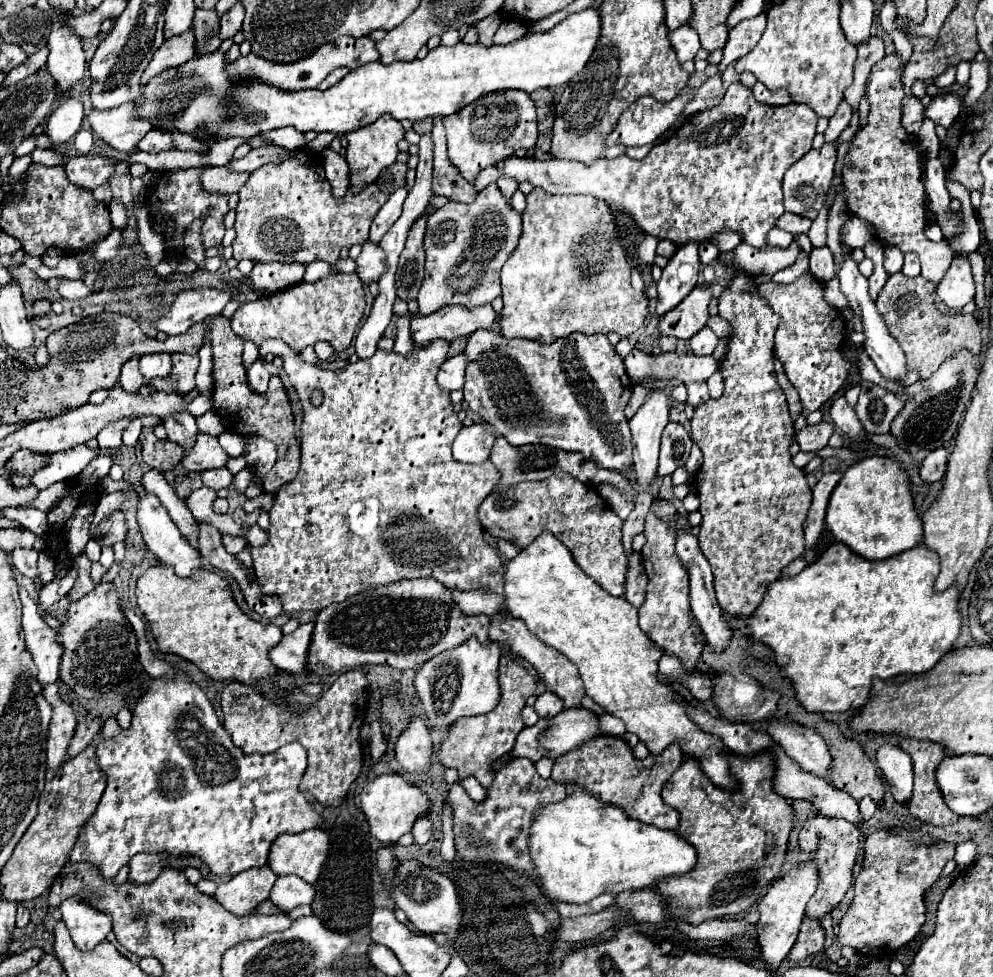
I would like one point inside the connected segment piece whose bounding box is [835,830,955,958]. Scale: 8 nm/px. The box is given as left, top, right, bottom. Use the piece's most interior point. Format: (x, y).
(888, 910)

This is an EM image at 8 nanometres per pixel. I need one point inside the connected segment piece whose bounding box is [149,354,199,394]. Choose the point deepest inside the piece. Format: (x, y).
(182, 379)

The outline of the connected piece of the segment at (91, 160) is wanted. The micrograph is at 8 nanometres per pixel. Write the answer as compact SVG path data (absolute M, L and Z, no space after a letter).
M71 156L65 164L69 182L93 192L99 186L109 186L111 172L115 170L115 160L107 156Z

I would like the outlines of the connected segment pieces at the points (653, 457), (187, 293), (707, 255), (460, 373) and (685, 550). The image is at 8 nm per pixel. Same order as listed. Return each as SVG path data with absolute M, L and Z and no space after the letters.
M655 388L647 402L629 420L633 434L633 472L637 482L651 484L657 474L659 442L665 424L669 422L669 396L665 390Z
M199 288L199 290L181 290L167 314L163 314L155 328L165 334L183 334L193 324L203 322L209 316L221 314L221 310L231 302L233 294L217 288Z
M709 242L699 246L699 262L701 262L703 266L707 266L707 264L715 264L717 258L719 258L719 250L717 250L715 246L711 246Z
M453 356L449 358L437 374L437 384L439 388L451 392L451 390L459 390L463 386L463 376L465 376L465 356Z
M677 530L675 552L677 552L679 560L683 562L687 574L689 574L689 602L691 602L691 612L693 612L695 620L699 622L701 630L705 632L709 646L719 652L719 650L725 648L725 646L729 644L729 640L731 640L731 626L725 624L723 612L721 612L721 608L719 608L719 604L717 604L715 590L713 590L713 572L711 572L711 566L709 566L707 558L703 556L703 550L699 548L697 538L695 538L691 532Z

